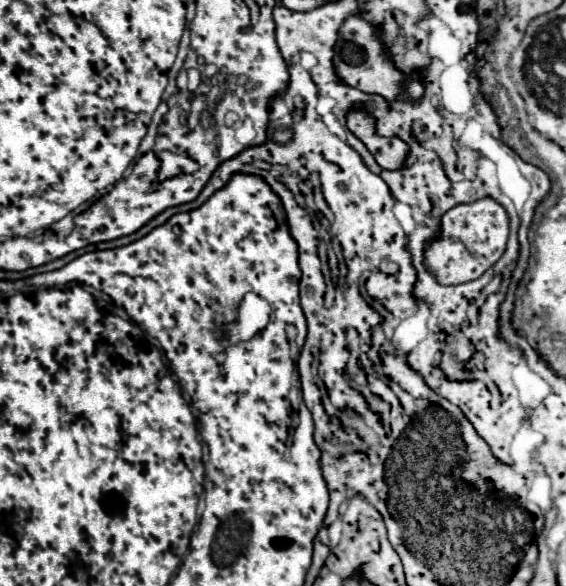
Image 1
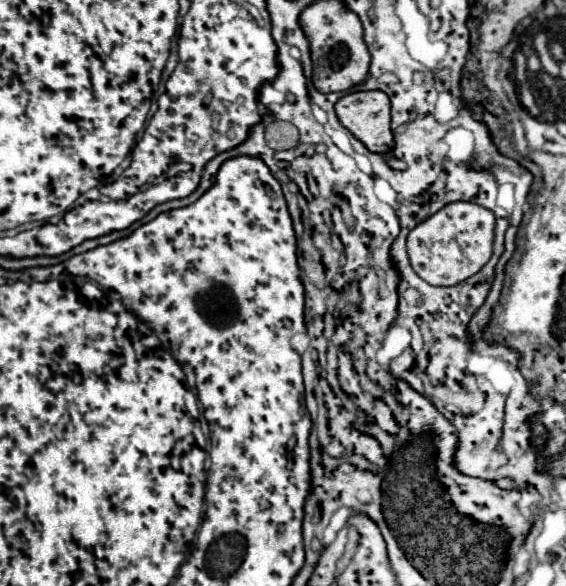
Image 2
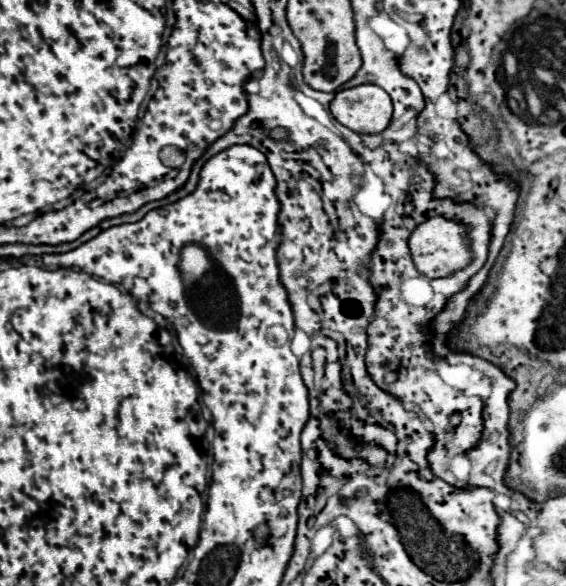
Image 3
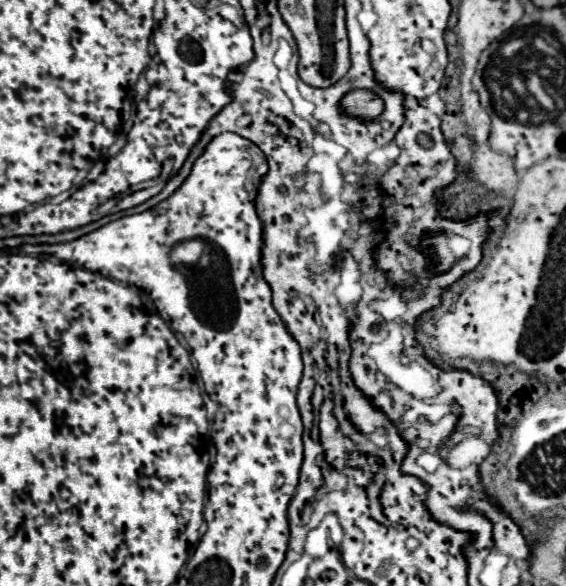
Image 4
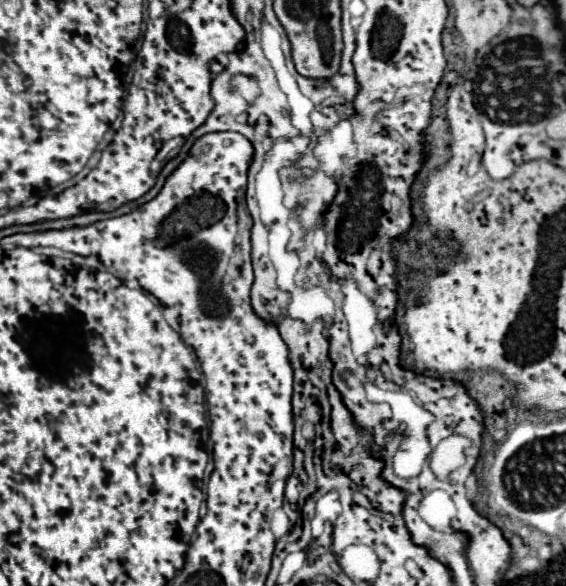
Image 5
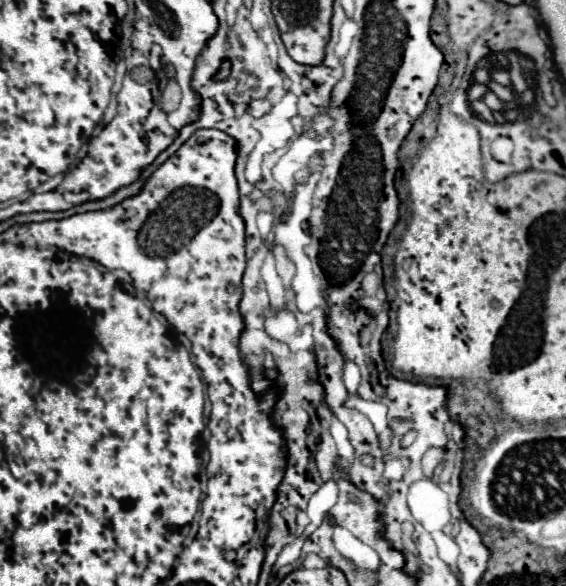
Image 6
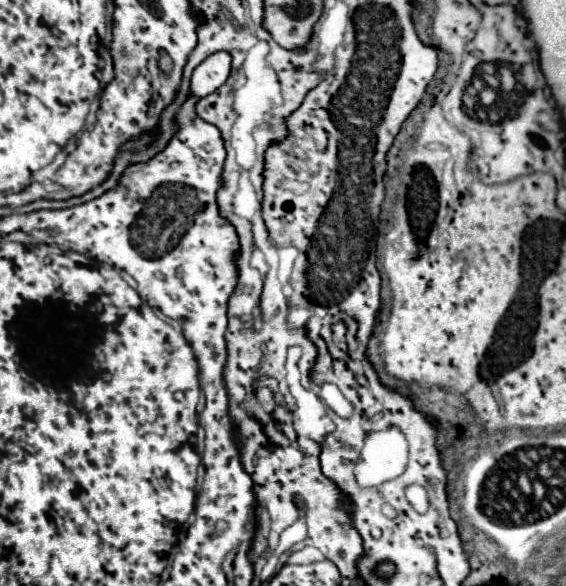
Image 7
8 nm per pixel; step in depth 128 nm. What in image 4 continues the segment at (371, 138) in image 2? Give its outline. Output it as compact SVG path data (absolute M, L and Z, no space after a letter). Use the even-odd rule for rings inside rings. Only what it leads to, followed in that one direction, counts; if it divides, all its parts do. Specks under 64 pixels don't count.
M366 88L350 90L342 100L340 100L340 112L344 112L350 118L358 118L362 122L372 122L384 112L384 100Z

